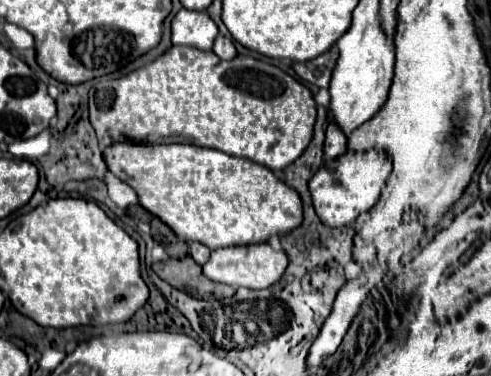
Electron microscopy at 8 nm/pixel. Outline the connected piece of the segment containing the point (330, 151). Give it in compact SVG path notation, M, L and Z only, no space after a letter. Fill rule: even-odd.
M329 123L327 127L327 137L325 137L325 159L337 159L339 155L343 155L347 151L347 137L339 131L339 127L333 127L333 123Z

